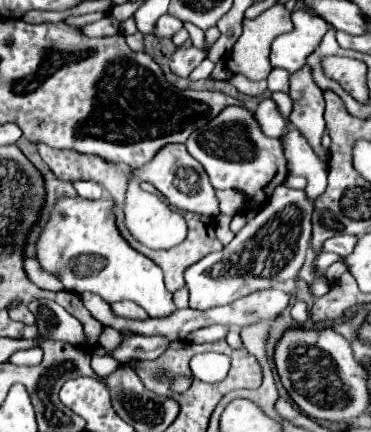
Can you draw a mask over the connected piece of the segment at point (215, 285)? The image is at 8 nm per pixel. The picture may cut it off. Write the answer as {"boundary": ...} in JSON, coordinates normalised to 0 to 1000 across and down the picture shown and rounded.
{"boundary":[[[765,424],[749,428],[722,461],[722,475],[674,502],[674,512],[636,539],[620,572],[544,595],[544,604],[496,627],[496,650],[512,674],[512,711],[571,715],[615,706],[695,669],[722,669],[744,655],[798,646],[803,623],[819,613],[841,539],[841,488],[841,465],[825,461],[819,442],[782,438]]]}

